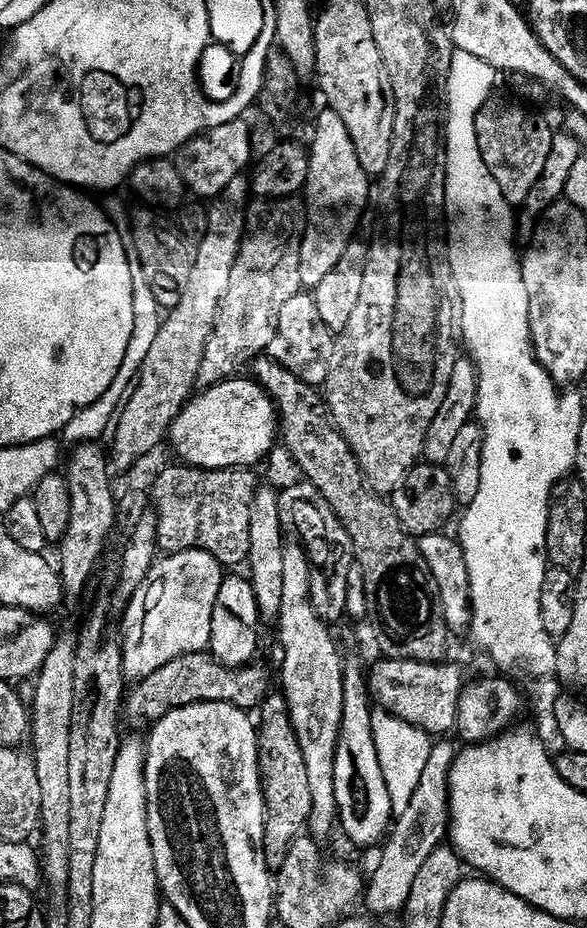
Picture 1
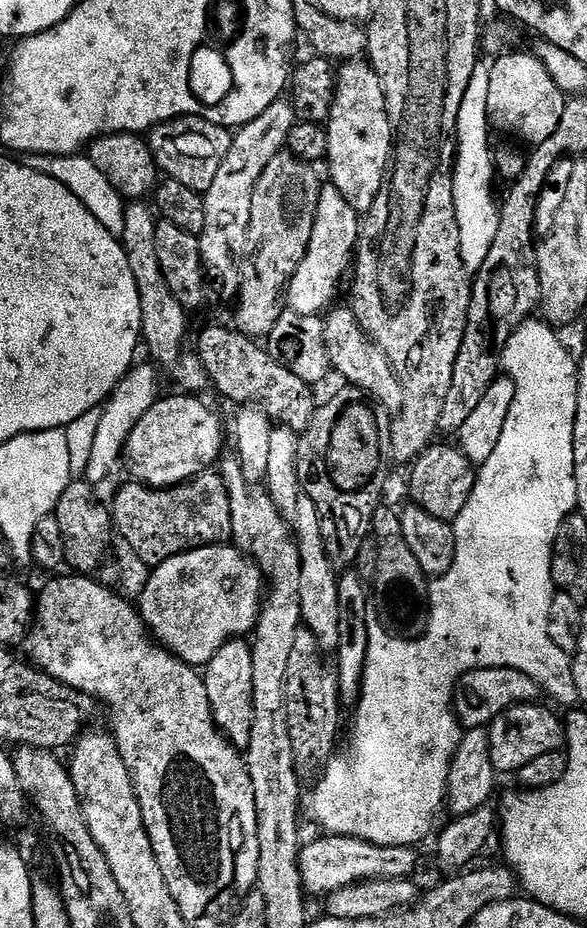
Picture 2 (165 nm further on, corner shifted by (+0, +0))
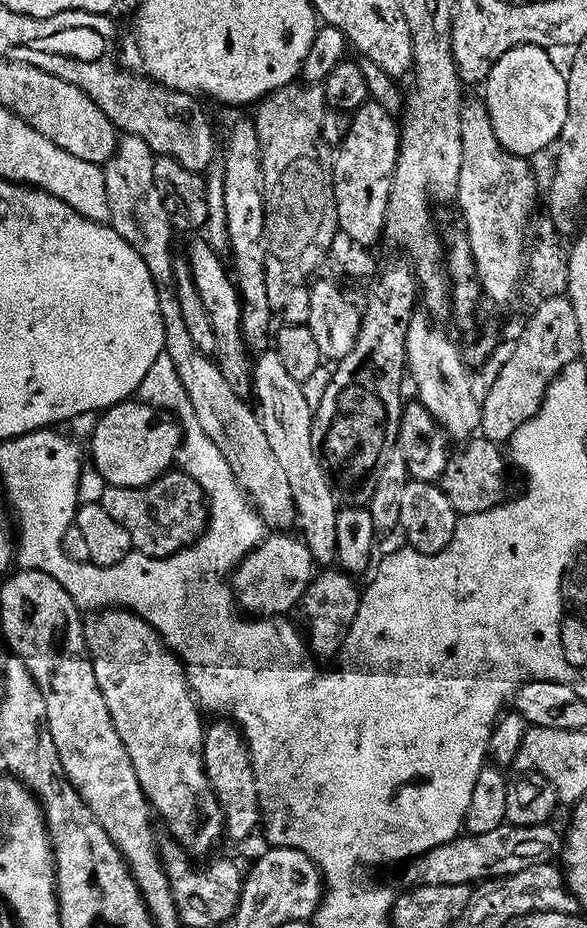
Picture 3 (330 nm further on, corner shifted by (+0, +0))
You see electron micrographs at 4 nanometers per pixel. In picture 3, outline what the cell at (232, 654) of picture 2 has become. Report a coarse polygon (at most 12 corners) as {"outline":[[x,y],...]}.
{"outline":[[207,725],[204,772],[224,811],[227,839],[262,824],[243,731]]}

